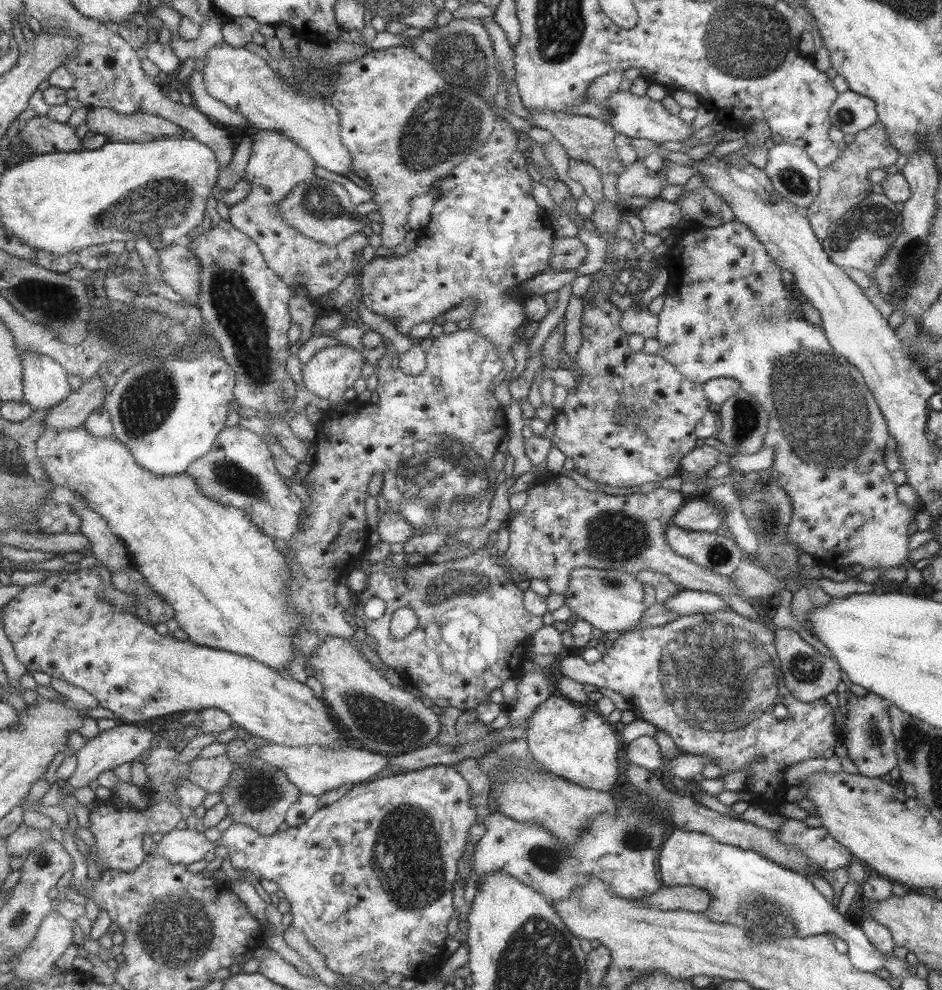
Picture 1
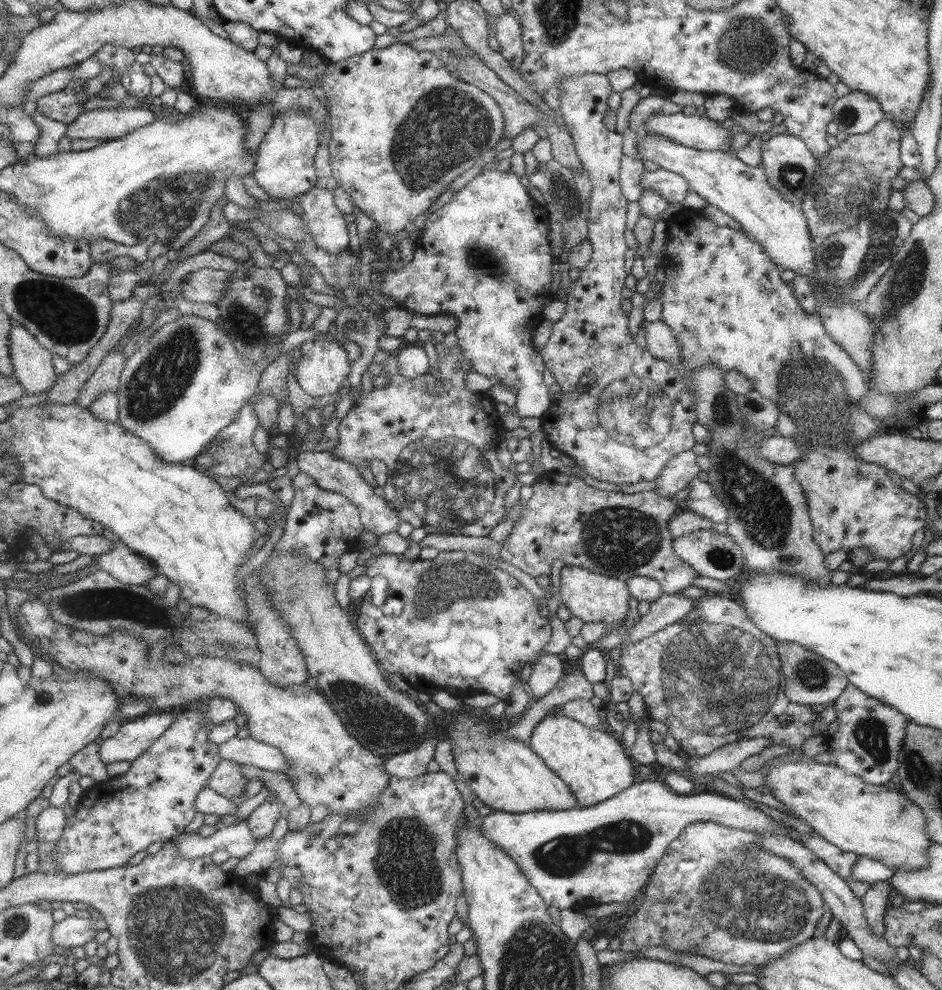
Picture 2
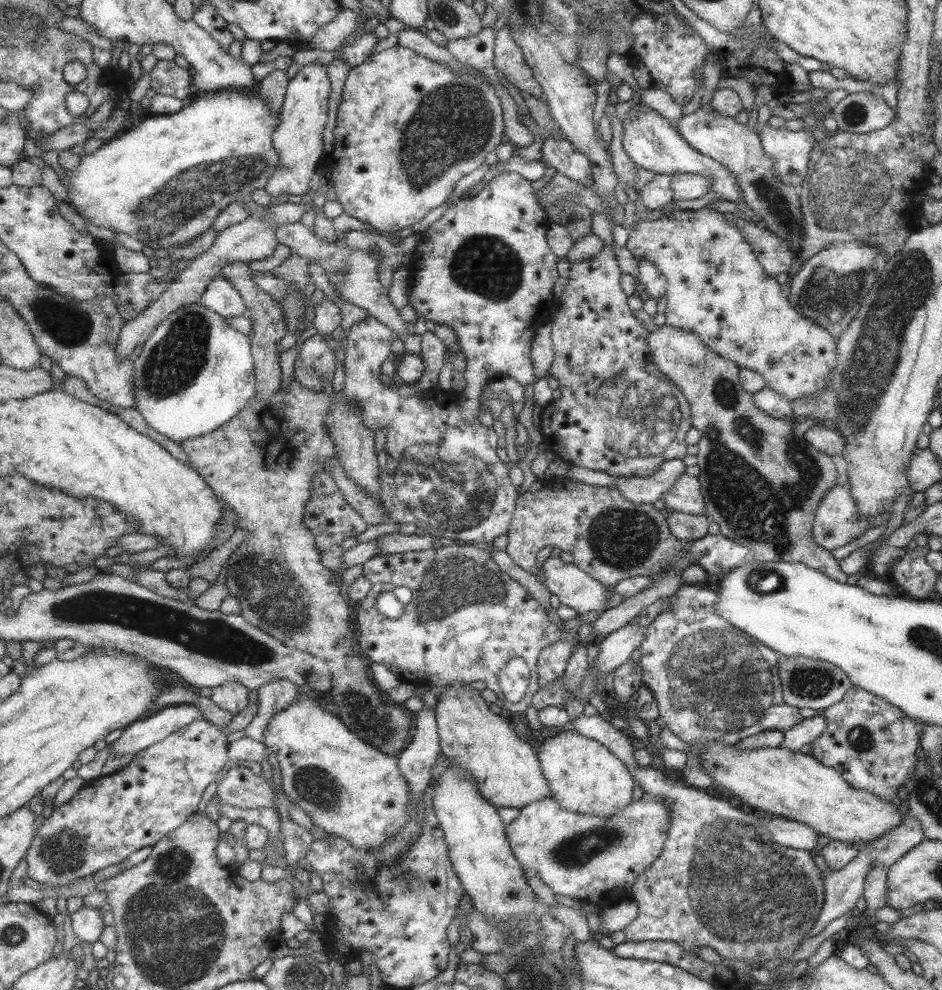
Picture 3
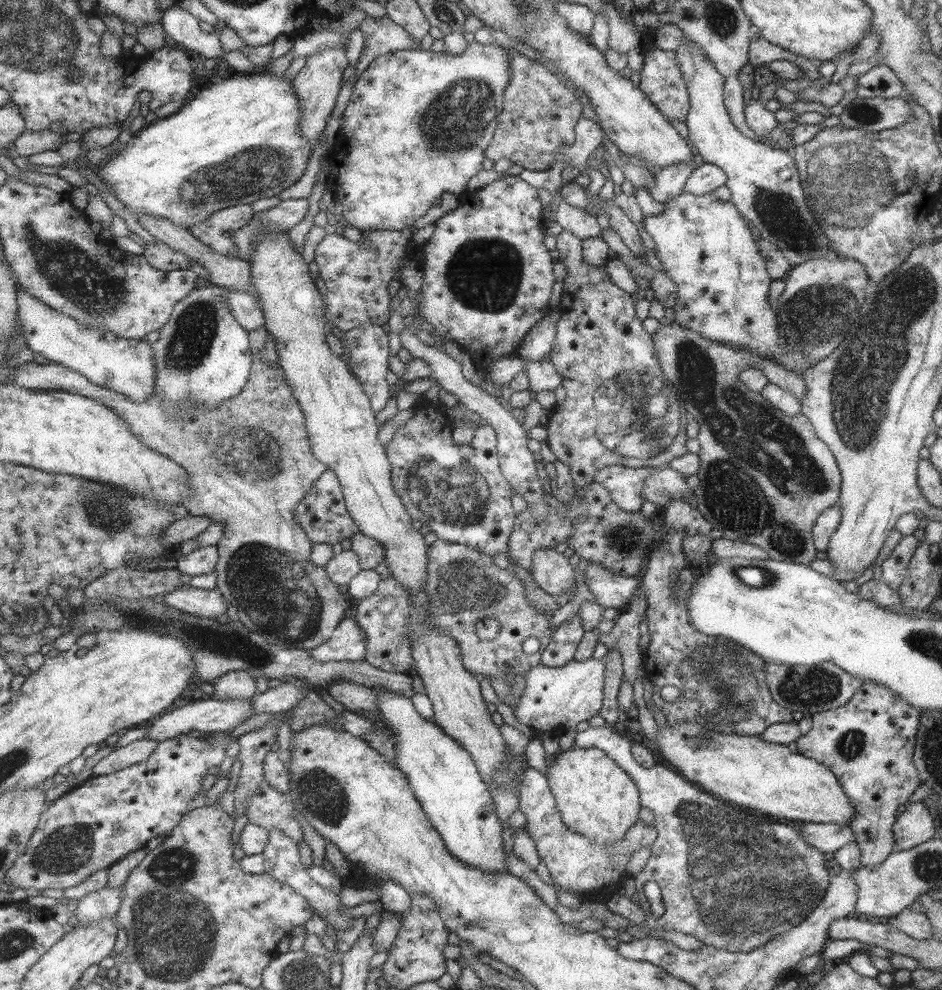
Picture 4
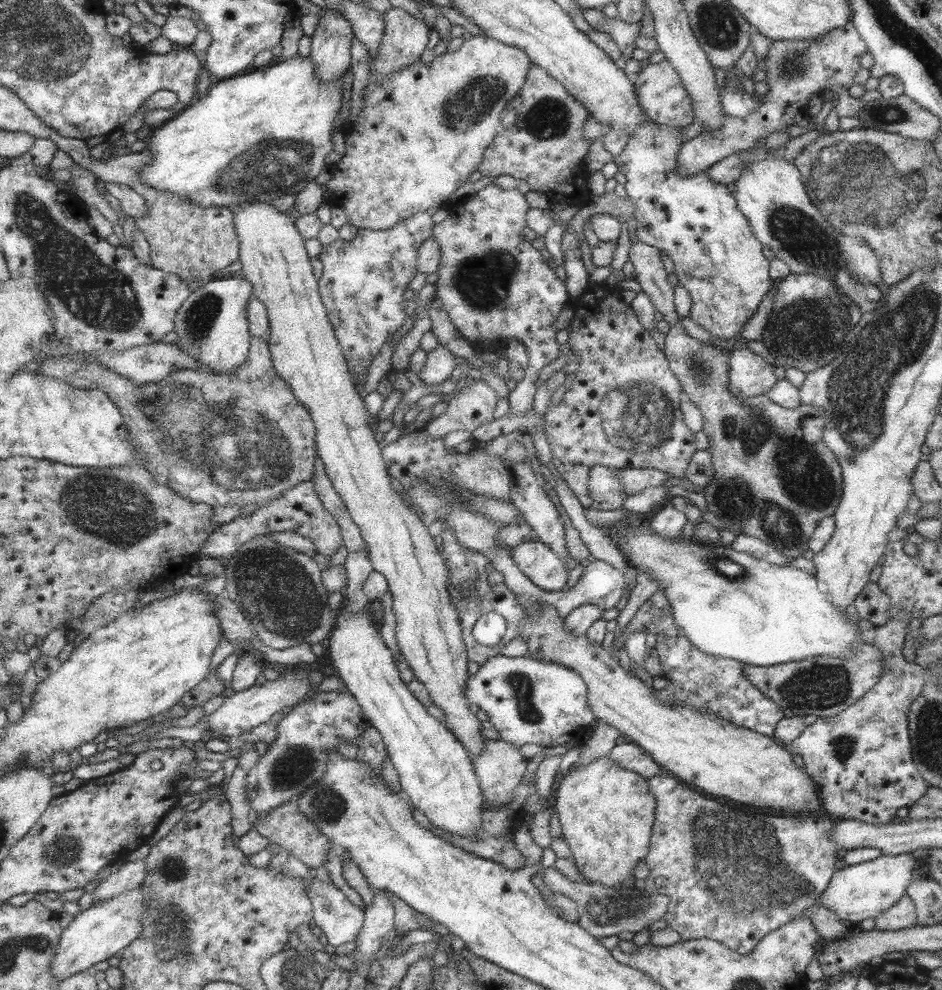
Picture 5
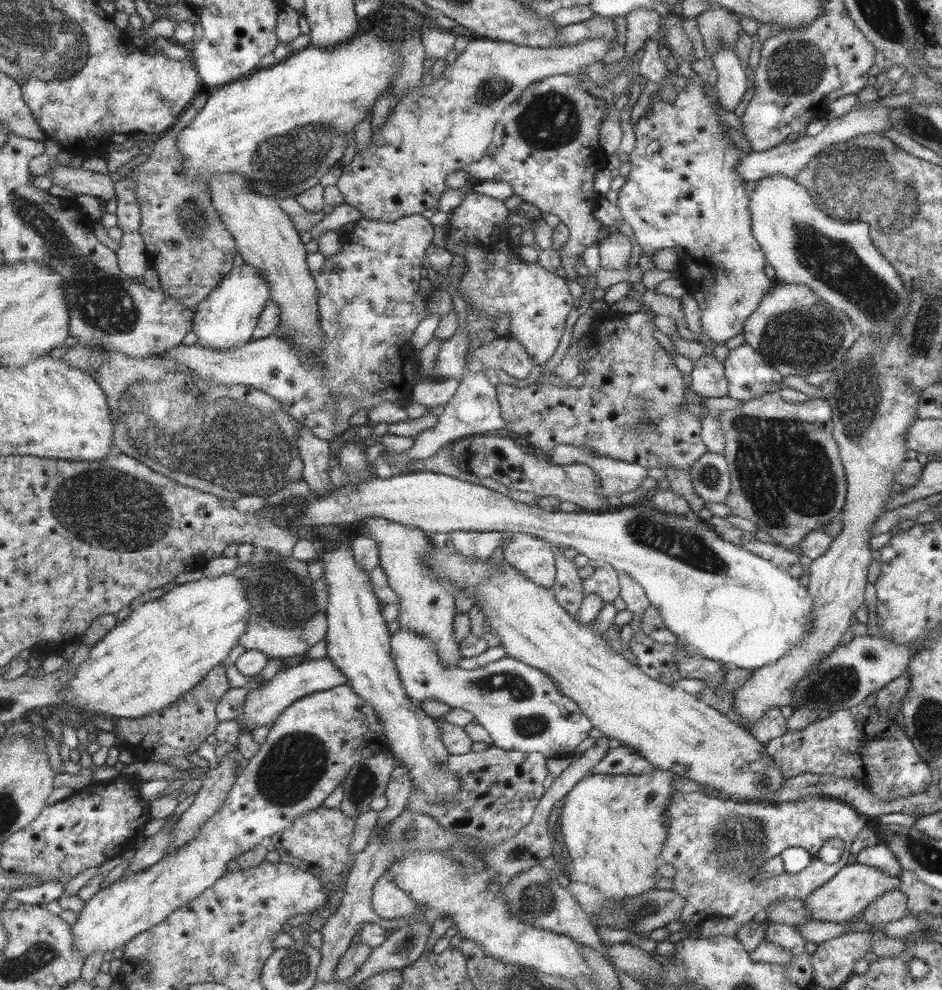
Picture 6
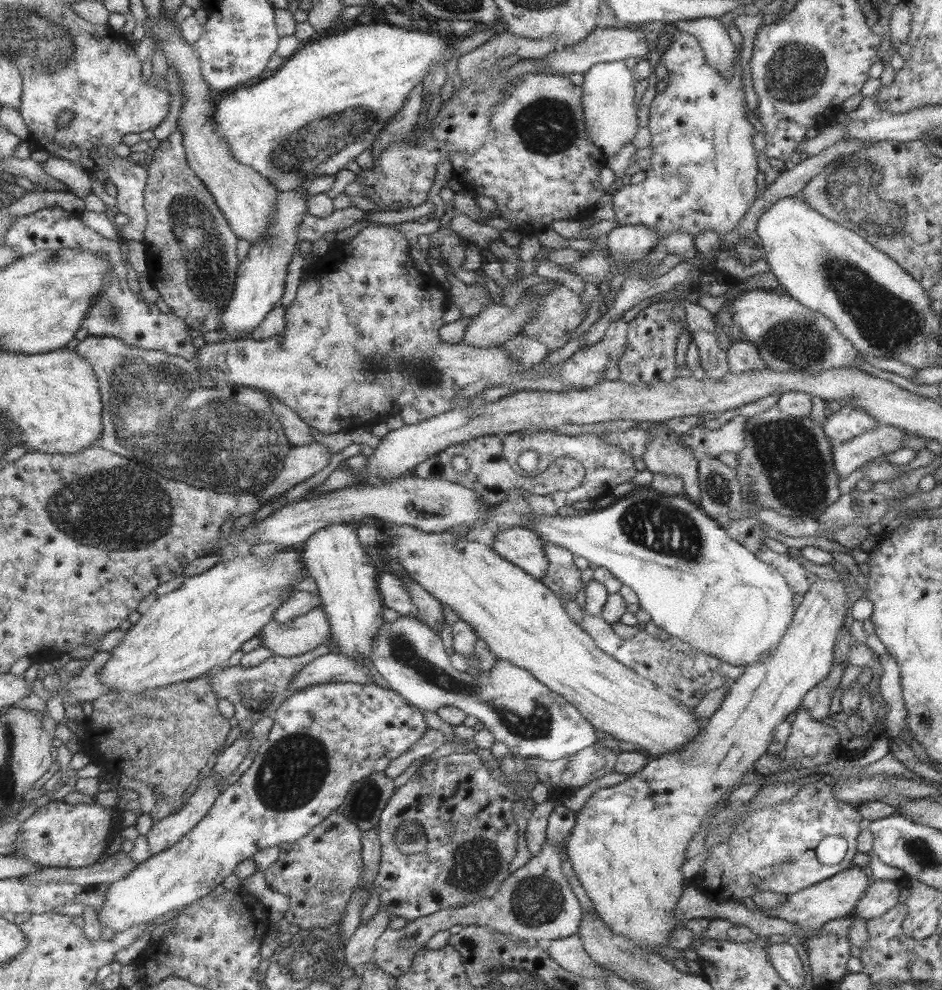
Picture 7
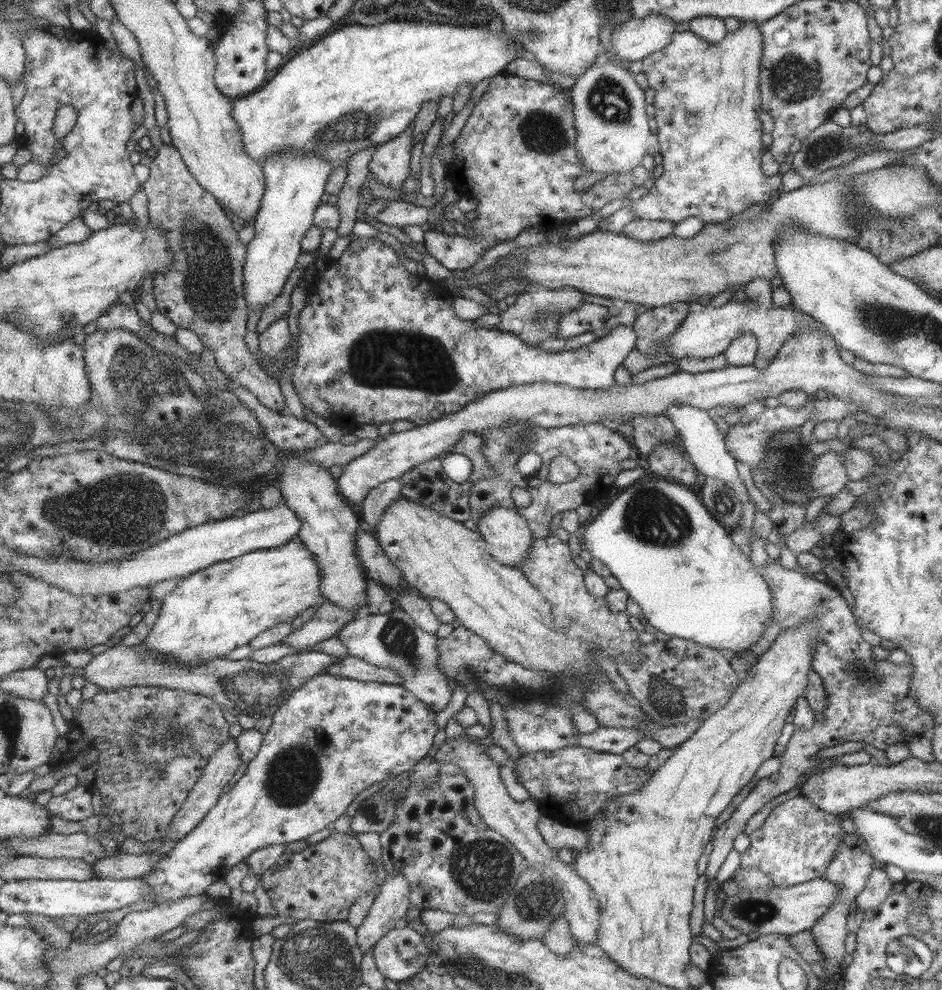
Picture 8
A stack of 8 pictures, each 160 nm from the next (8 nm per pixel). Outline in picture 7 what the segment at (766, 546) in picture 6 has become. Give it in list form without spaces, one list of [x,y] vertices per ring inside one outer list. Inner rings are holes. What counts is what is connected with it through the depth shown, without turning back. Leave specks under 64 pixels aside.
[[[767,548],[764,551],[758,549],[754,554],[759,560],[782,574],[787,585],[790,586],[790,590],[795,594],[799,594],[799,596],[805,595],[810,590],[811,585],[817,581],[817,576],[803,569],[796,559],[788,557],[787,553],[778,554]]]

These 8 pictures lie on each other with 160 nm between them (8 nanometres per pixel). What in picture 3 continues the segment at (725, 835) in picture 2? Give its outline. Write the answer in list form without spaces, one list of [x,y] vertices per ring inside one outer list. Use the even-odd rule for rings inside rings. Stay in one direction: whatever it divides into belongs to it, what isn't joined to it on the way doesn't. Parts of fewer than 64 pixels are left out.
[[[547,706],[547,708],[543,708],[537,712],[536,715],[538,722],[542,724],[547,732],[559,730],[565,725],[571,724],[574,732],[589,739],[597,740],[599,744],[609,749],[615,757],[618,757],[618,759],[626,765],[627,772],[630,773],[632,780],[635,781],[635,784],[639,785],[639,788],[641,788],[644,794],[660,796],[662,800],[668,804],[670,828],[667,831],[668,835],[663,843],[662,851],[649,867],[645,867],[642,870],[641,874],[637,876],[634,883],[631,885],[631,899],[636,902],[638,913],[636,918],[622,930],[623,934],[625,934],[625,941],[633,943],[655,940],[673,941],[673,944],[679,944],[679,948],[682,948],[685,952],[693,953],[694,955],[696,955],[698,948],[709,947],[714,950],[720,958],[745,961],[746,963],[751,963],[754,968],[759,968],[759,966],[762,966],[761,964],[763,964],[763,962],[769,960],[791,958],[797,946],[807,938],[807,931],[813,928],[813,924],[815,924],[815,920],[817,920],[817,912],[821,911],[821,904],[823,904],[823,882],[821,882],[821,875],[823,873],[815,868],[813,858],[809,856],[809,851],[784,847],[776,843],[775,840],[773,840],[770,830],[760,825],[757,817],[752,814],[743,813],[743,810],[730,806],[729,803],[718,799],[717,796],[712,796],[709,791],[700,790],[692,786],[683,786],[683,784],[677,780],[671,780],[671,778],[667,779],[663,771],[653,769],[652,767],[643,768],[639,766],[638,762],[634,759],[633,744],[621,733],[621,730],[613,728],[606,716],[601,716],[597,713],[593,716],[584,716],[581,714],[579,717],[569,719],[565,710],[555,708],[555,706]]]

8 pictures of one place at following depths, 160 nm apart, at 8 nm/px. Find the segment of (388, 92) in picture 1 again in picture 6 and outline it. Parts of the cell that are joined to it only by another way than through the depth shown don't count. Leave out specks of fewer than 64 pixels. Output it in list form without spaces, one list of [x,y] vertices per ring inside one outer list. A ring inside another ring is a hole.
[[[476,38],[467,44],[463,48],[463,53],[457,54],[455,61],[449,65],[445,65],[445,70],[441,73],[439,79],[432,80],[429,86],[424,86],[417,89],[409,89],[401,99],[399,103],[395,105],[392,113],[388,114],[386,122],[380,126],[380,128],[373,127],[373,135],[371,135],[371,145],[367,147],[361,153],[356,154],[353,157],[353,161],[343,168],[339,181],[337,182],[338,190],[343,194],[345,202],[358,208],[363,212],[363,216],[367,220],[382,220],[382,221],[394,221],[401,219],[402,216],[409,216],[415,214],[421,214],[423,210],[435,209],[437,206],[437,198],[439,194],[445,190],[443,182],[445,182],[445,176],[451,172],[451,170],[459,170],[461,167],[466,167],[467,164],[477,162],[481,159],[481,154],[485,154],[486,148],[490,144],[490,139],[493,136],[493,129],[497,119],[501,116],[503,109],[509,107],[523,91],[526,91],[531,84],[537,83],[548,76],[557,75],[576,75],[580,70],[586,70],[588,66],[591,66],[594,62],[600,62],[603,60],[605,52],[609,52],[611,45],[609,40],[601,40],[601,38],[593,38],[583,40],[580,43],[566,47],[530,47],[525,45],[513,44],[507,41],[492,41],[489,39]]]

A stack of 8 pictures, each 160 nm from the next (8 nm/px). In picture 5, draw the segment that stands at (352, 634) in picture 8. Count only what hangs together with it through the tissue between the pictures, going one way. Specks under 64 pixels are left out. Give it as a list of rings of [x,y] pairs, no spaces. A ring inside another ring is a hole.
[[[499,654],[487,659],[475,674],[466,678],[464,697],[469,704],[475,704],[479,711],[485,712],[487,722],[497,730],[496,740],[502,740],[516,748],[523,744],[549,748],[567,744],[569,740],[580,741],[584,731],[595,724],[595,714],[591,713],[582,677],[560,664],[539,661],[529,656],[505,657]]]

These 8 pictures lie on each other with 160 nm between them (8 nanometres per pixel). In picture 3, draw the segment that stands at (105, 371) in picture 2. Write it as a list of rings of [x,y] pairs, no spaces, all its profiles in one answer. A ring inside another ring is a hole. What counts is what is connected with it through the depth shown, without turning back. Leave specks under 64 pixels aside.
[[[293,198],[286,203],[274,203],[269,207],[270,218],[251,215],[247,220],[239,224],[234,224],[231,228],[227,228],[227,231],[223,231],[221,235],[218,235],[215,244],[189,262],[189,265],[179,274],[178,280],[167,289],[167,292],[158,301],[156,300],[137,318],[128,321],[124,325],[122,336],[120,337],[120,345],[118,346],[120,359],[131,358],[133,352],[135,352],[135,348],[145,344],[155,334],[157,327],[170,314],[173,314],[173,312],[186,304],[199,303],[205,292],[207,292],[209,285],[214,281],[214,278],[229,263],[248,263],[253,262],[253,260],[265,260],[265,257],[273,256],[275,248],[280,243],[275,236],[277,235],[278,226],[299,222],[303,218],[303,214],[307,212],[307,208],[303,206],[303,203]]]

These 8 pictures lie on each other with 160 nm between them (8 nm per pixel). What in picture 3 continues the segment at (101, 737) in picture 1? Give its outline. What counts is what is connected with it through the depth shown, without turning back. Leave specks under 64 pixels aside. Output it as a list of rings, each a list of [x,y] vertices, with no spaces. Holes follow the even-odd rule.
[[[182,704],[165,708],[157,715],[151,715],[126,727],[120,738],[110,744],[109,752],[138,753],[200,719],[204,719],[203,710],[199,710],[197,706]]]

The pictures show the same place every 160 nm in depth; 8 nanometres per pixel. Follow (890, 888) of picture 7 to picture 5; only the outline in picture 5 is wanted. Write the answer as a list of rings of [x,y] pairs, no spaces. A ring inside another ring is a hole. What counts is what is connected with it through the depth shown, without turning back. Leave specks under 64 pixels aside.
[[[904,894],[891,905],[891,908],[879,913],[874,921],[874,930],[877,931],[899,931],[903,928],[916,927],[917,917],[915,917],[915,907],[913,907],[912,900]]]

